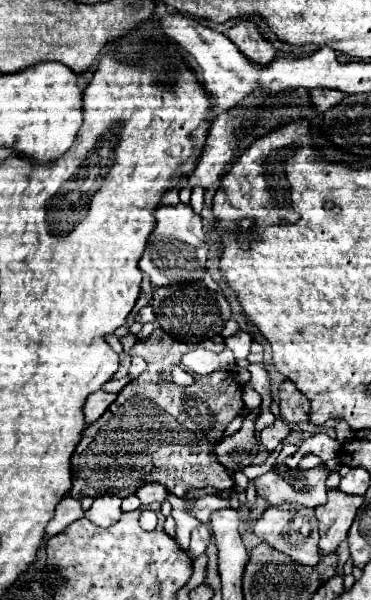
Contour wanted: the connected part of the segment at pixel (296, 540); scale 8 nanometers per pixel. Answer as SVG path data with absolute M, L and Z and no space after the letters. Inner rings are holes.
M284 504L284 506L270 506L264 516L254 524L252 532L262 538L264 542L268 542L272 548L288 554L292 560L296 560L298 564L304 564L304 566L316 566L320 562L320 550L318 550L318 540L320 540L320 534L318 534L318 522L316 522L316 516L314 516L314 510L310 508L304 508L304 506L298 506L298 504ZM294 518L304 518L304 522L308 520L312 526L310 526L310 532L302 532L294 526Z

